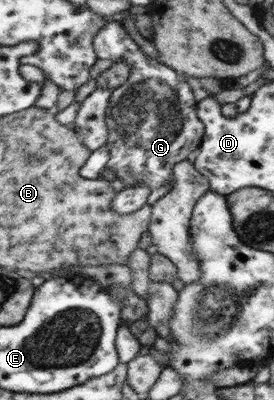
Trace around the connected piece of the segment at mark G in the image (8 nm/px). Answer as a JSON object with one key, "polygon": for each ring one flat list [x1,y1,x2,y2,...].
{"polygon":[[119,19,105,24,95,34,93,47,97,59,127,62,133,66,129,79,121,86,115,87,105,111,105,123,108,130,105,147,108,147,109,154,111,154,105,169,114,171,116,178,120,179,125,187,133,186,137,182,145,182,152,190,159,188,167,181,171,181,172,169,176,162,185,160,189,153,201,146,204,137,204,123,196,115,197,101,194,99,193,91,179,72,143,53]]}

